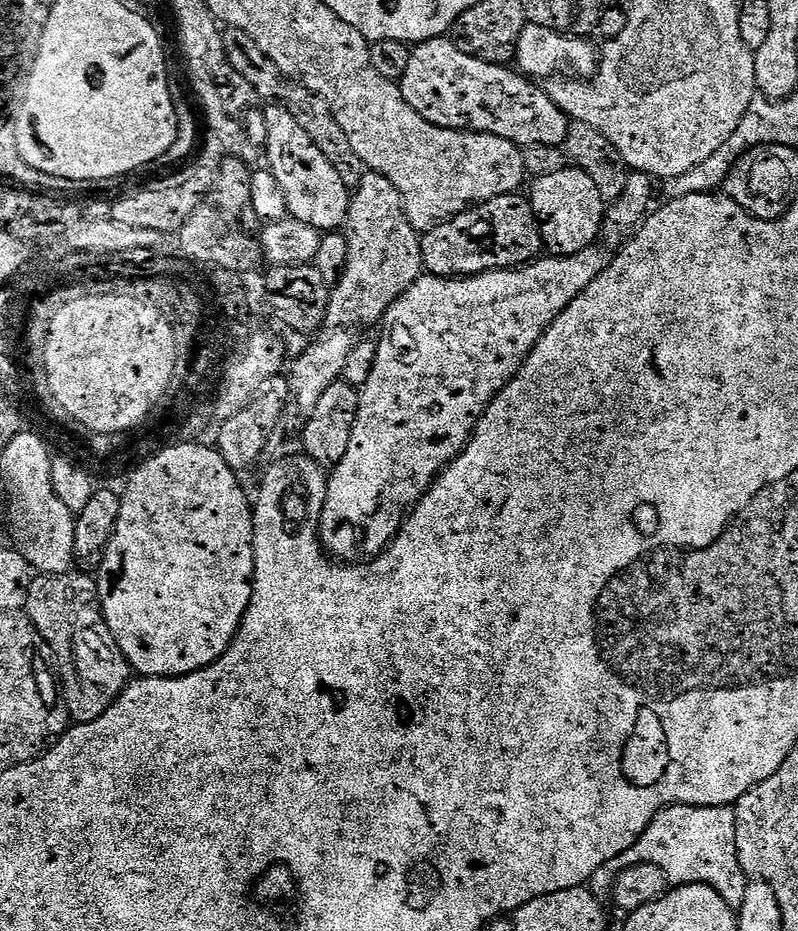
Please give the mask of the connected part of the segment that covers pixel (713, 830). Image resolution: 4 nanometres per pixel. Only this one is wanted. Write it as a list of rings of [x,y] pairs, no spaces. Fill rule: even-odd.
[[[678,804],[663,810],[648,823],[636,845],[622,857],[625,865],[649,864],[659,869],[672,886],[705,884],[715,890],[729,908],[743,905],[746,873],[736,855],[736,818],[731,807],[691,808]]]

